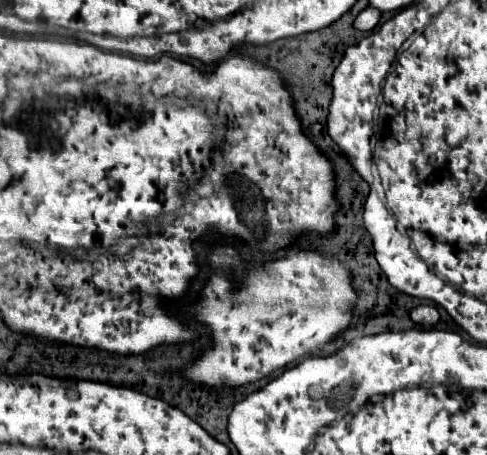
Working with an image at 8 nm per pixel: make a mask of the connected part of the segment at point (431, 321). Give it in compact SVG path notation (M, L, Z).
M422 304L422 306L412 308L410 318L412 318L414 324L418 324L418 326L422 326L422 328L432 328L432 326L436 326L436 322L440 320L440 312L436 310L436 306Z

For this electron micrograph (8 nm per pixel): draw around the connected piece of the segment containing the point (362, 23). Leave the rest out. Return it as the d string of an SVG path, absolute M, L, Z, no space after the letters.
M368 6L366 10L362 10L362 12L358 14L358 18L356 18L356 22L354 22L354 28L356 28L356 30L362 30L362 32L370 32L370 30L380 22L380 18L382 18L382 14L378 14L376 8Z

